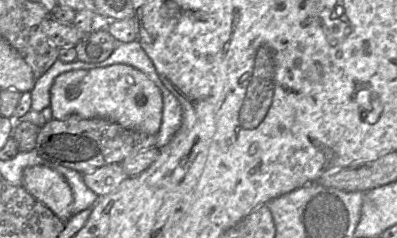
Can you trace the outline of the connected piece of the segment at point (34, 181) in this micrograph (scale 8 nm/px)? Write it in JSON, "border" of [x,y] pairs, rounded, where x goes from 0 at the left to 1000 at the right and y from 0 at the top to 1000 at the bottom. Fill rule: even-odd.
{"border":[[[118,693],[76,697],[60,710],[55,786],[121,870],[154,929],[181,908],[181,798],[144,718]]]}

